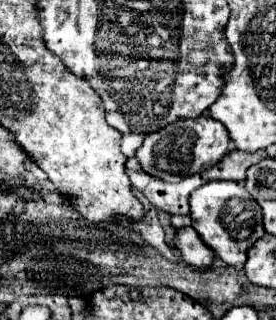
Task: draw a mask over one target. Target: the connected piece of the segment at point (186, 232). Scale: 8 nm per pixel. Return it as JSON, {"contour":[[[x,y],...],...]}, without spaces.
{"contour":[[[180,227],[180,229],[176,229],[174,245],[180,249],[182,259],[186,263],[190,263],[192,267],[196,267],[196,269],[210,267],[210,263],[214,259],[212,249],[208,249],[208,245],[204,245],[204,241],[200,239],[200,235],[192,227]]]}

